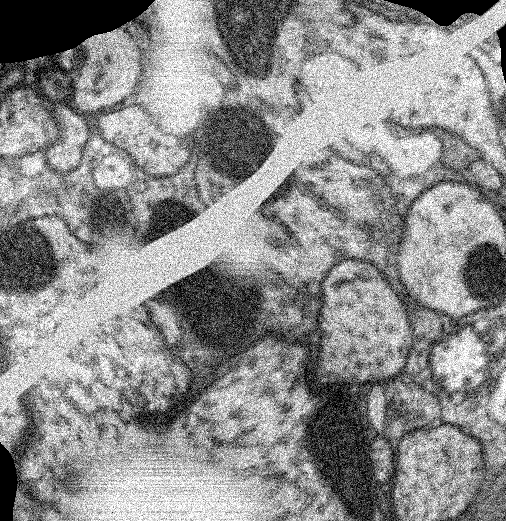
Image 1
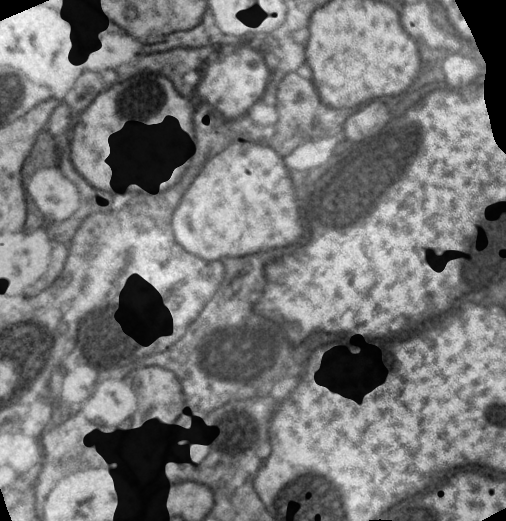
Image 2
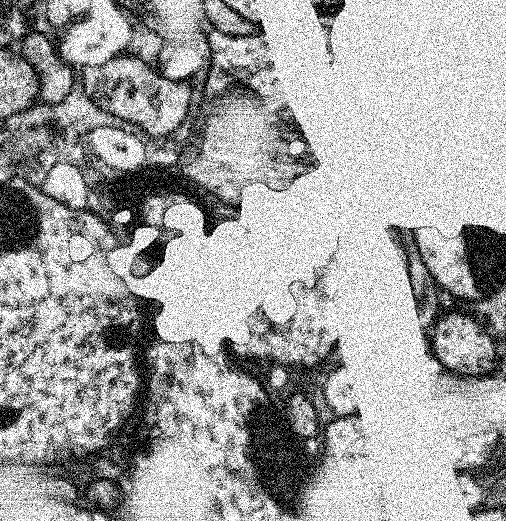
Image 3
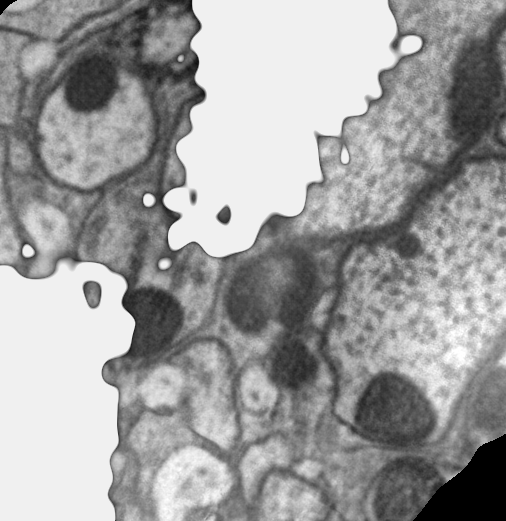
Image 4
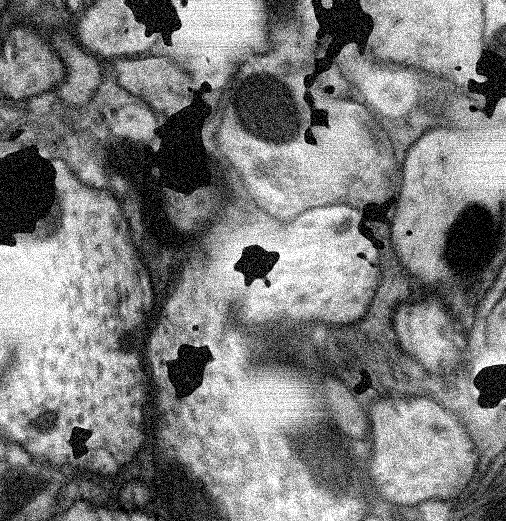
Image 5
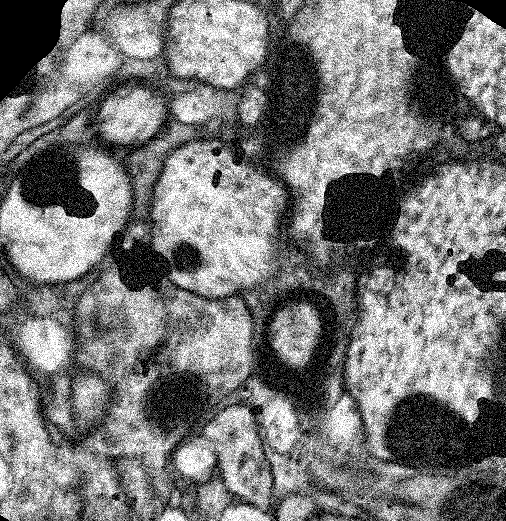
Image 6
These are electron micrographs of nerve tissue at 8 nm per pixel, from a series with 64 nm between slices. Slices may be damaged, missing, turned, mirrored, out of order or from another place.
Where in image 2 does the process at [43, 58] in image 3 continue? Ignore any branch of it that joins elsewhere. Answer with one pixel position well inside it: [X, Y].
[194, 501]

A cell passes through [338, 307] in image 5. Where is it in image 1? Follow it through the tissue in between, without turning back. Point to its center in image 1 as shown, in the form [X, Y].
[366, 334]

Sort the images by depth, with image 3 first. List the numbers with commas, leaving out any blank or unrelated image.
3, 6, 5, 4, 1, 2

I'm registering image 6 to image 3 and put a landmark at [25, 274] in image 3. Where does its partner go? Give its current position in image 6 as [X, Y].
[436, 373]

